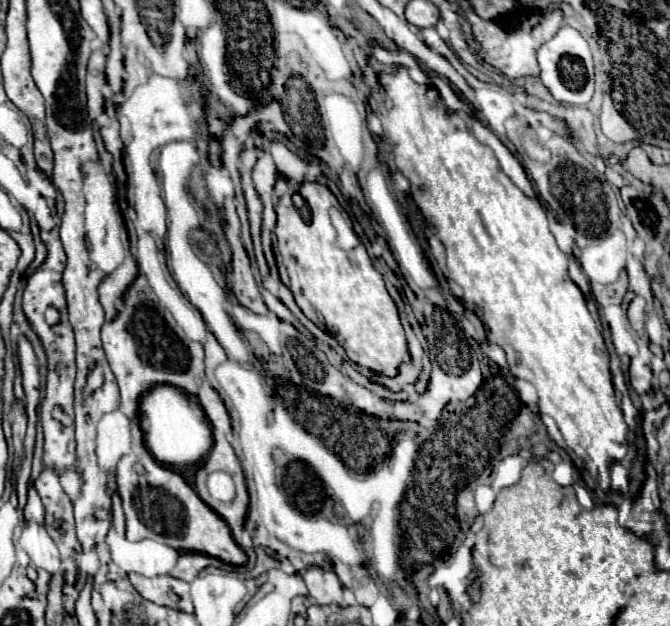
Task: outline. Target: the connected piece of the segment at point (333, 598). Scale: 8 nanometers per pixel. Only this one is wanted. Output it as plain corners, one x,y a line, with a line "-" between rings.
309,567
301,573
309,595
317,605
341,605
343,603
343,587
339,577
321,567

